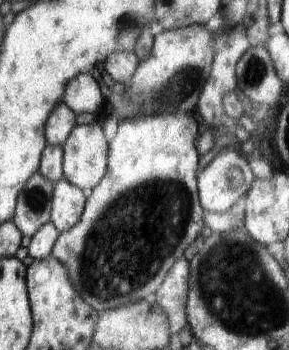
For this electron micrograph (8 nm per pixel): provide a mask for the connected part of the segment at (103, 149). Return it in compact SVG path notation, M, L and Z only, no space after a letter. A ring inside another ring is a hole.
M96 122L76 124L63 143L63 175L84 191L87 198L105 177L109 163L109 143Z

